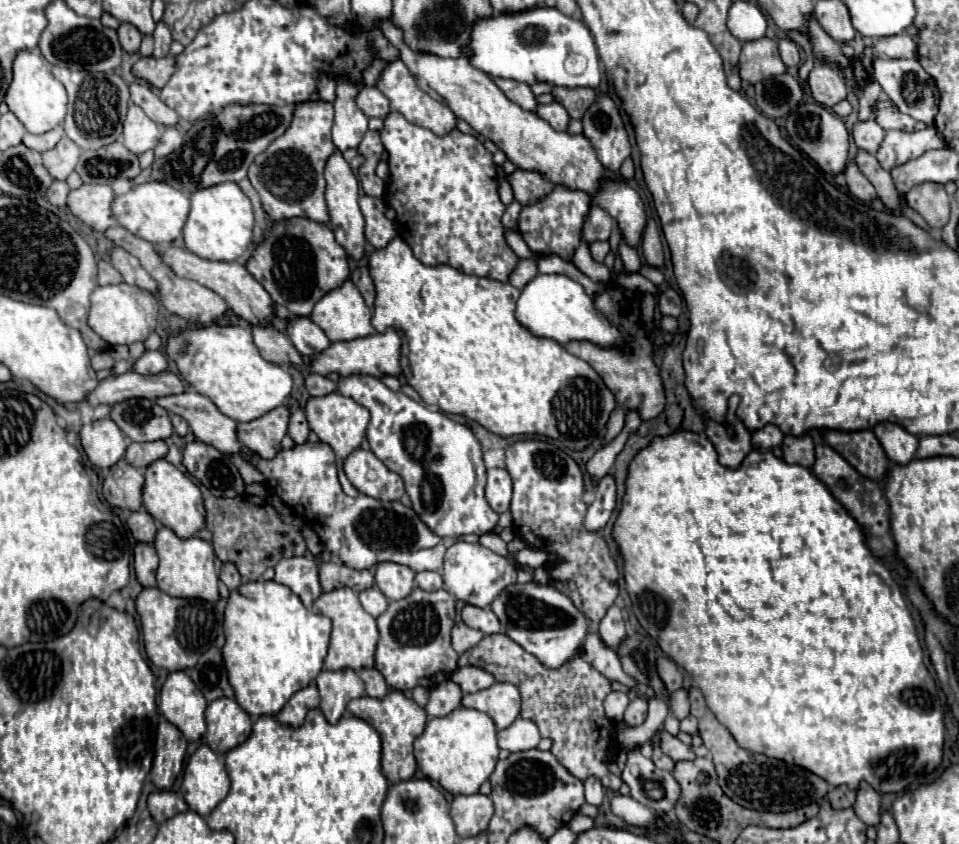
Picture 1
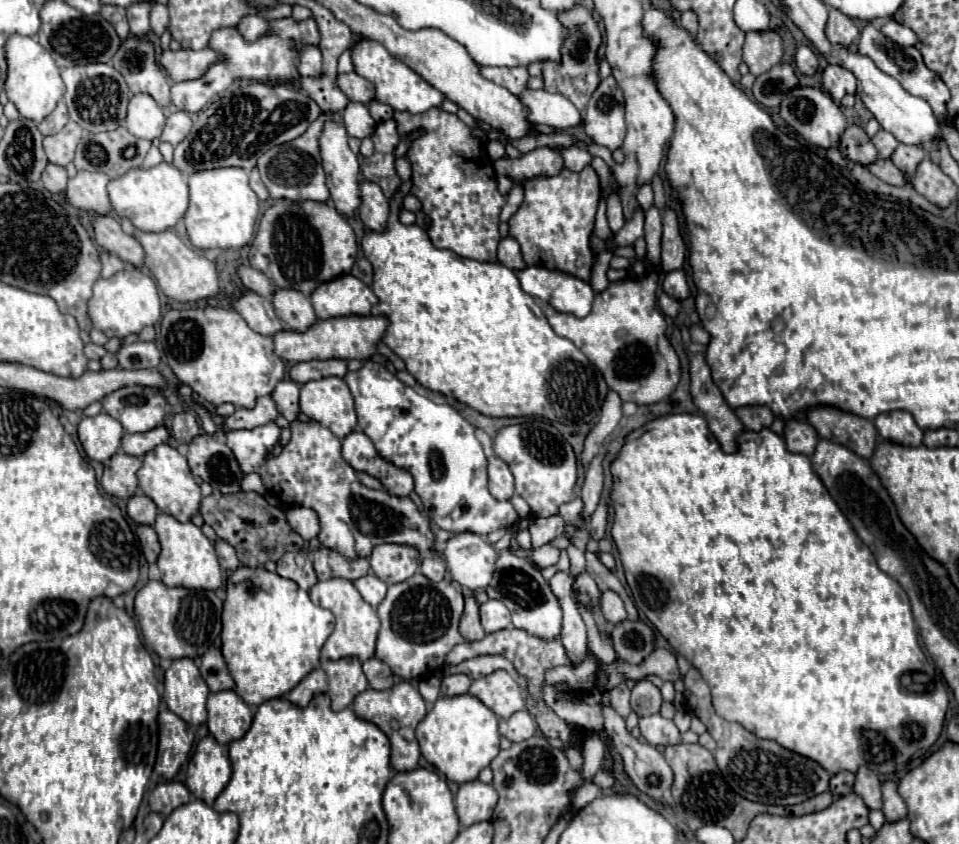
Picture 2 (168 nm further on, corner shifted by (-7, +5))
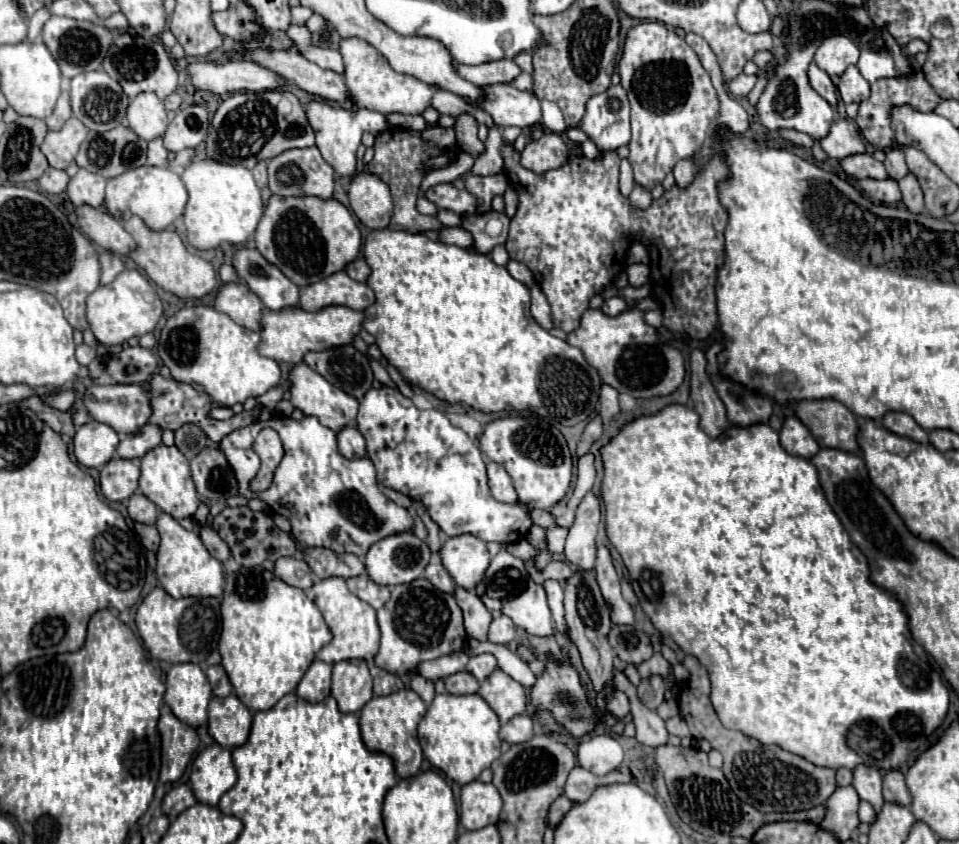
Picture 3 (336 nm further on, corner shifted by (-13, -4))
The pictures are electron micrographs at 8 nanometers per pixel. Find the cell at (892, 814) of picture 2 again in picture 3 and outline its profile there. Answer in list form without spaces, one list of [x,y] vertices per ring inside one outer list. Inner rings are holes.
[[[889,770],[883,776],[883,798],[887,802],[895,802],[895,804],[901,804],[901,806],[911,804],[911,794],[907,790],[905,776],[903,776],[901,770]]]

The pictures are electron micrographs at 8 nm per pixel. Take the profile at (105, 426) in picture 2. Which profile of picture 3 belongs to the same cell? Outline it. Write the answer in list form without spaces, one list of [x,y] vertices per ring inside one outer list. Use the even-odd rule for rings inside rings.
[[[89,420],[75,432],[73,454],[79,464],[89,468],[101,468],[113,458],[117,444],[119,436],[111,426]]]

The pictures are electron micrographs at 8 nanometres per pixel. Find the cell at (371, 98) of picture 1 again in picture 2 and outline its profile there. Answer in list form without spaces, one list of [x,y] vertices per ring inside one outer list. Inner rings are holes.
[[[357,73],[339,75],[337,85],[351,101],[359,101],[363,105],[369,105],[371,101],[375,101],[375,87],[365,77],[359,77]]]

